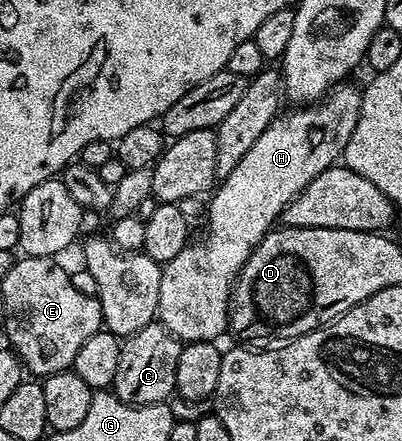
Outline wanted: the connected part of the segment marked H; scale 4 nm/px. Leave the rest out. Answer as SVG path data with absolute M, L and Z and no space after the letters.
M344 81L331 88L322 99L306 105L296 106L295 111L280 114L271 123L269 129L265 129L265 133L261 133L261 137L257 137L257 141L253 141L253 146L249 148L249 153L245 153L245 157L241 157L241 161L237 161L233 173L229 173L229 177L225 177L214 188L213 194L210 196L211 204L207 207L207 232L204 233L203 239L196 238L194 241L188 242L185 249L181 249L181 253L177 253L177 257L173 257L173 261L162 264L163 272L161 273L161 297L157 297L157 305L159 306L158 322L162 323L164 329L173 334L183 343L196 343L197 341L205 341L210 343L218 340L222 331L226 332L229 327L229 312L231 310L231 296L235 280L239 278L239 270L245 265L245 261L253 253L253 249L267 235L268 231L276 226L277 220L282 216L285 208L294 201L295 196L299 192L305 190L309 185L309 181L313 181L313 177L317 177L321 173L325 173L325 169L336 166L340 162L345 145L349 145L349 137L353 137L353 129L357 125L357 117L361 113L361 101L363 100L362 90L357 86L354 87L351 81Z

